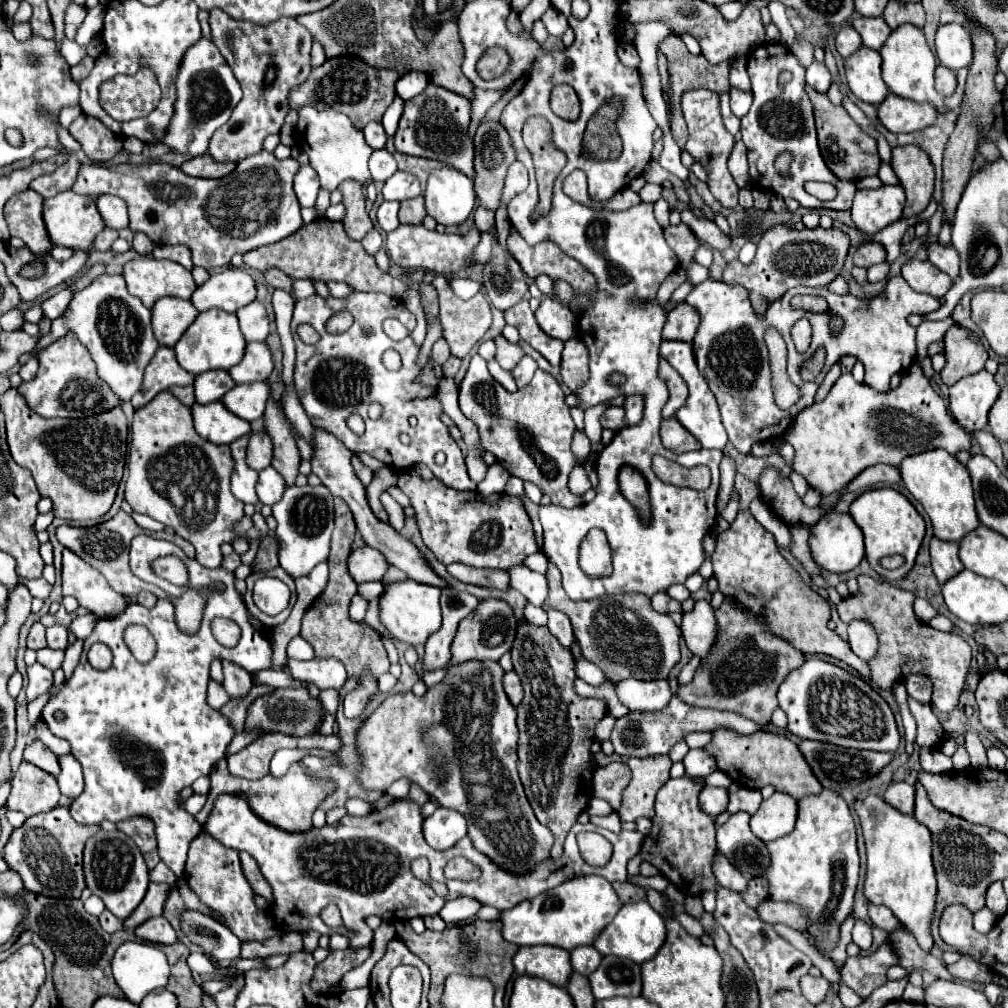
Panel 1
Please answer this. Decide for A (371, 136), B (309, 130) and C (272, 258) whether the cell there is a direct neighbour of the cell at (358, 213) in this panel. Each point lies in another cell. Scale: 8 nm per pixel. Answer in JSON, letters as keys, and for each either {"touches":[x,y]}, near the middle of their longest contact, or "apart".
{"A":"apart","B":{"touches":[353,180]},"C":{"touches":[346,233]}}

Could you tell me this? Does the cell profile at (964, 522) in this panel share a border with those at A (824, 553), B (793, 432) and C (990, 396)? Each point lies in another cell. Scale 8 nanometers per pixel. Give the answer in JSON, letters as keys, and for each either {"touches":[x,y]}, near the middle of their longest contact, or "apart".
{"A":"apart","B":{"touches":[926,451]},"C":"apart"}

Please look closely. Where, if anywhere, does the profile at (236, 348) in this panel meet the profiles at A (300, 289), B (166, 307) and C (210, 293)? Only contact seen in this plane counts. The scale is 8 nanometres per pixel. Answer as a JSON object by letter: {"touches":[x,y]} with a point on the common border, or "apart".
{"A":"apart","B":{"touches":[186,329]},"C":{"touches":[218,308]}}

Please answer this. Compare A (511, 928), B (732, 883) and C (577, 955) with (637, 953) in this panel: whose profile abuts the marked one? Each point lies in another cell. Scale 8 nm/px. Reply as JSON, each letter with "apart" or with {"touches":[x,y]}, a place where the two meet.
{"A":{"touches":[608,924]},"B":"apart","C":{"touches":[598,950]}}

